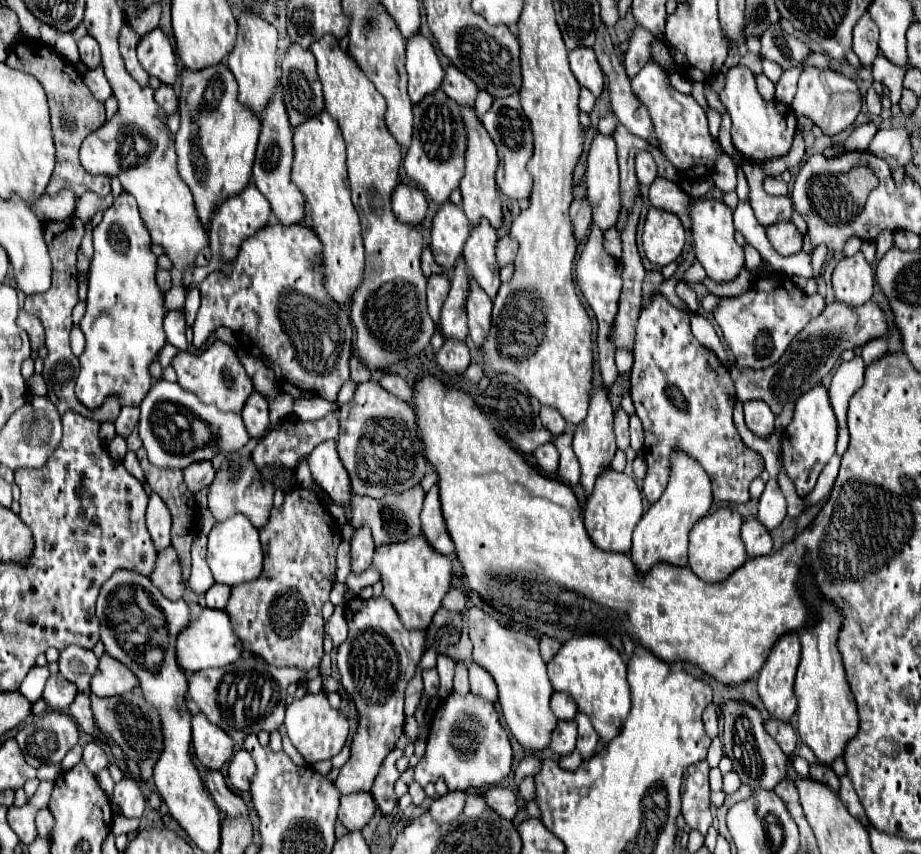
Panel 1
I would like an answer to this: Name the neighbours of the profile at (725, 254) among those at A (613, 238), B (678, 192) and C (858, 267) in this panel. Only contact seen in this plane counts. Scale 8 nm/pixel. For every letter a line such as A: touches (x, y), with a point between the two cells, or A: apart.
A: apart
B: touches (690, 216)
C: apart

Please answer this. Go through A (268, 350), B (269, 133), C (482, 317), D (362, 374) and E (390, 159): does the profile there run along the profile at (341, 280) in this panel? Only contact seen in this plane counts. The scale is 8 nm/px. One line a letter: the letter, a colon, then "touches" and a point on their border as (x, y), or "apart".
A: touches (324, 272)
B: touches (290, 171)
C: apart
D: apart
E: touches (350, 198)

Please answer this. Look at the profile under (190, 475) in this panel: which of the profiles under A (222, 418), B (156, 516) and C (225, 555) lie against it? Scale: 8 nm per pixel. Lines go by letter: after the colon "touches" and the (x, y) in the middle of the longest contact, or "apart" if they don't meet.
A: touches (196, 461)
B: apart
C: apart

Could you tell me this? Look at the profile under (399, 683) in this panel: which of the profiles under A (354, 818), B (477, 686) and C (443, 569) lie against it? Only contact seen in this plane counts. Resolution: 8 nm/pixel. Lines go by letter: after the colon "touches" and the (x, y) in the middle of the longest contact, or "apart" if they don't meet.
A: touches (354, 791)
B: apart
C: touches (399, 616)

